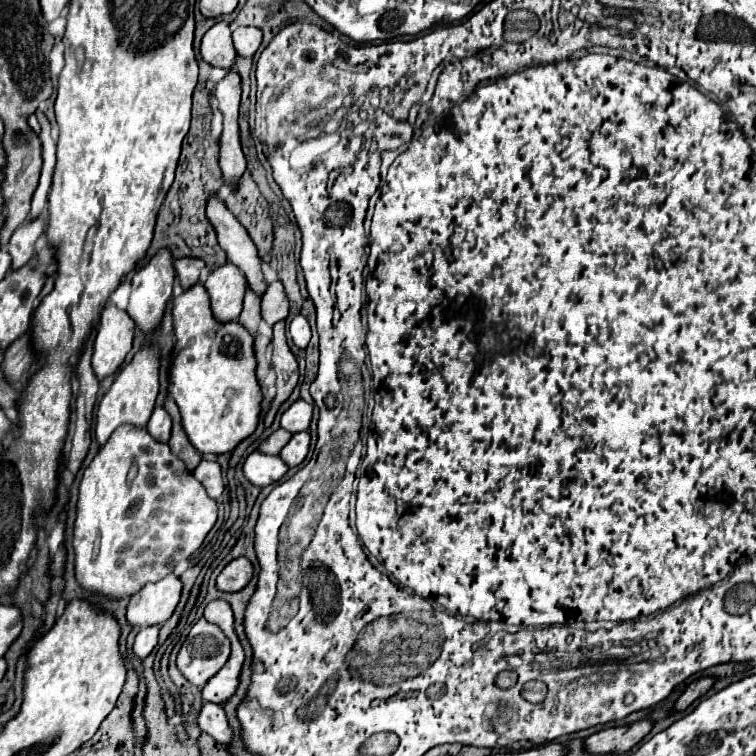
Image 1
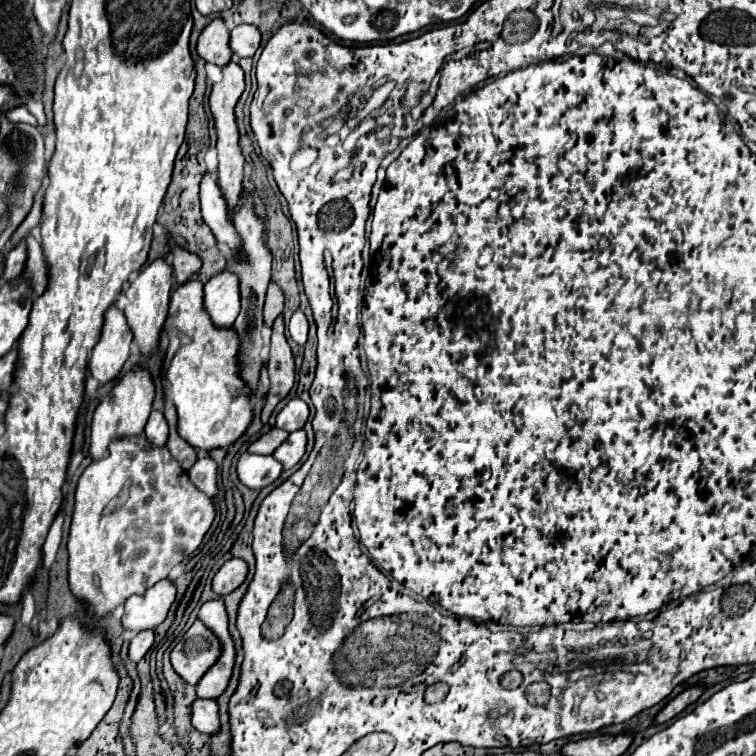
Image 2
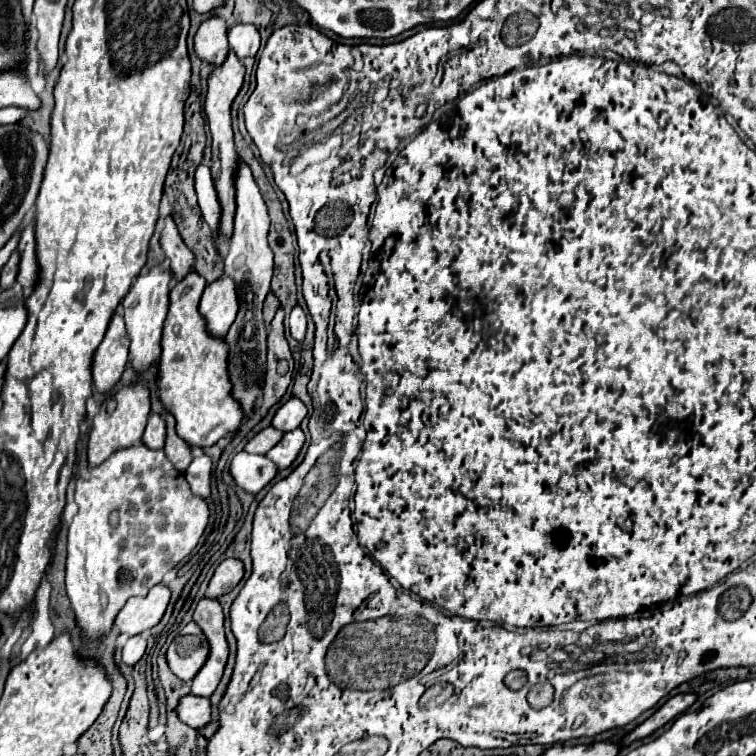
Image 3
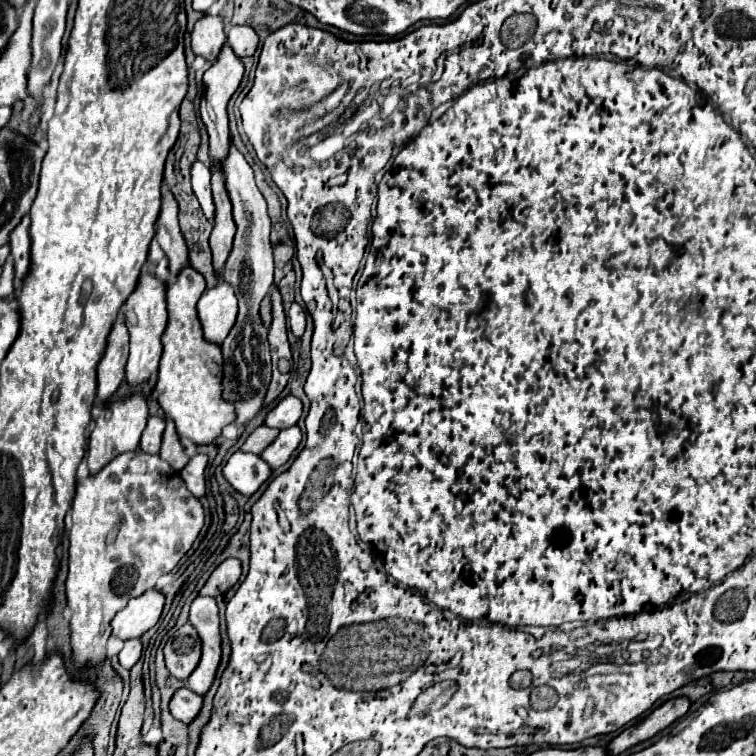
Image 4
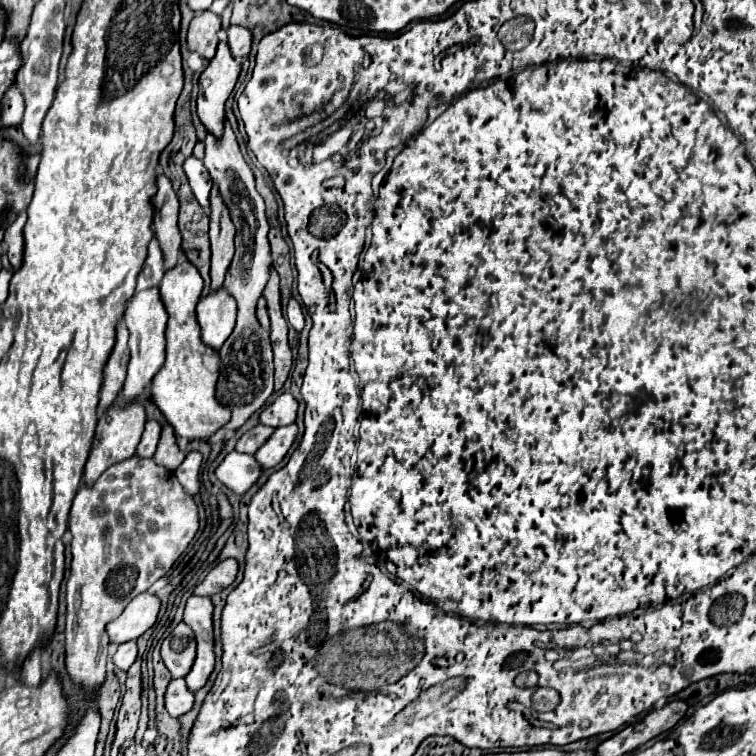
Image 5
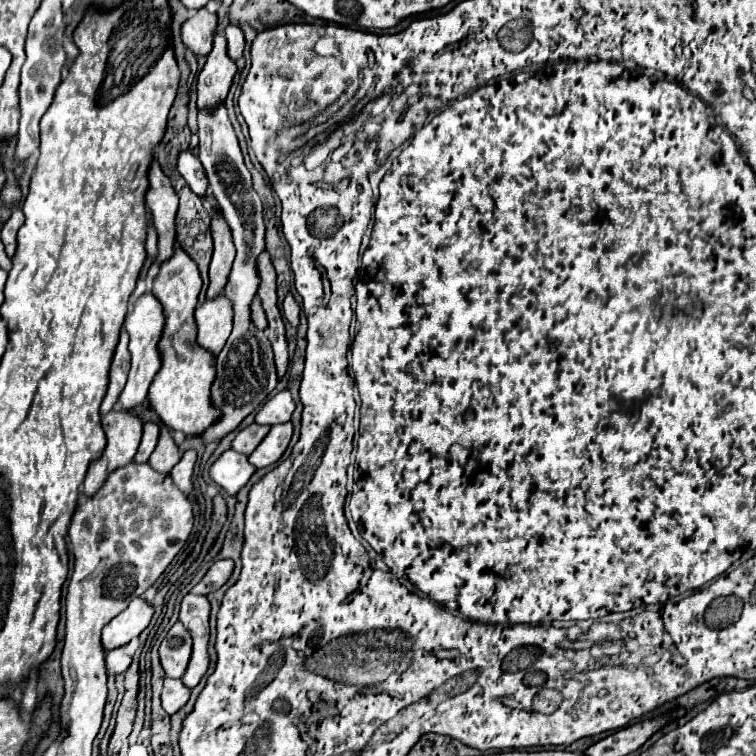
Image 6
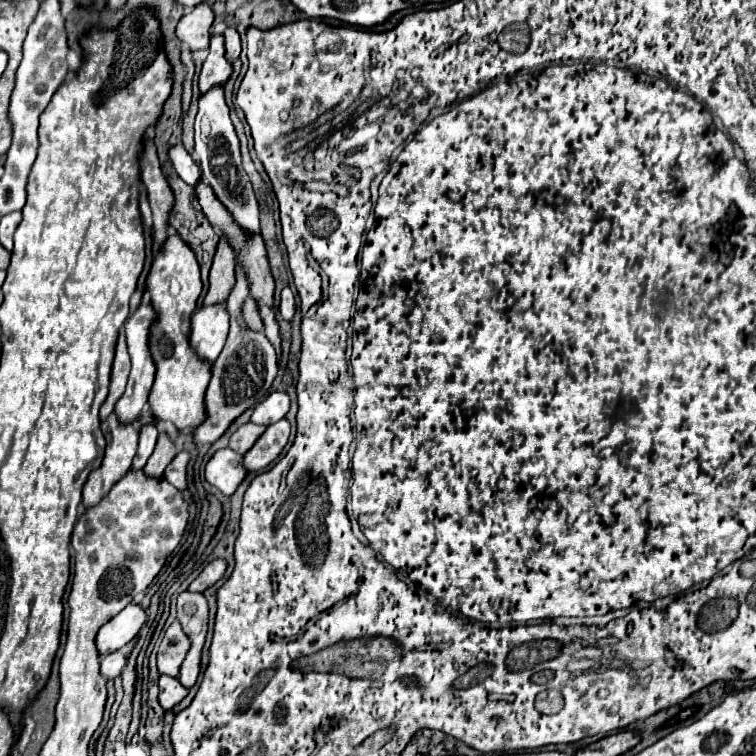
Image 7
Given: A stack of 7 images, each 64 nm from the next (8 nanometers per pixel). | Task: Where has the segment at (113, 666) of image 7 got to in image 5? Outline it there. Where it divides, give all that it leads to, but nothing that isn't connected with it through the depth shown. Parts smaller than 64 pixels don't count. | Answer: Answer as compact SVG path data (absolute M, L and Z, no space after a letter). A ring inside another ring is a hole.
M124 642L118 646L116 654L112 656L112 664L118 670L128 670L136 660L136 642Z

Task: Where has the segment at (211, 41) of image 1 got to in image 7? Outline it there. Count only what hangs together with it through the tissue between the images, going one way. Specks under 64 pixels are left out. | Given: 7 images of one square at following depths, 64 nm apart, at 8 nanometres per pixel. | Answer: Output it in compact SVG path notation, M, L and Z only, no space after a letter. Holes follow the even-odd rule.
M198 4L192 12L186 12L180 18L176 26L176 36L190 50L204 50L208 48L208 40L210 40L208 30L212 20L214 20L212 8L208 4Z

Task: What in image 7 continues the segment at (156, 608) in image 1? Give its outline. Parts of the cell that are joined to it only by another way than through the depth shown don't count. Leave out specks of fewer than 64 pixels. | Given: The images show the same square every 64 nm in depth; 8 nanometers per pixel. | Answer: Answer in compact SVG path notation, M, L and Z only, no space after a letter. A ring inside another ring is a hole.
M138 604L126 606L120 614L116 614L110 622L106 622L96 636L96 648L100 658L108 652L114 652L126 646L146 622L146 612Z

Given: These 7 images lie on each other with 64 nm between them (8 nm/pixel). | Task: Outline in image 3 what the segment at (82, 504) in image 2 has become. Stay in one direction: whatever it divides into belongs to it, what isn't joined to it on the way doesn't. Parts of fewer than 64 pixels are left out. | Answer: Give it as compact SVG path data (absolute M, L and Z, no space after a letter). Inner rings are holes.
M144 444L114 452L104 464L90 468L86 476L78 478L76 504L78 512L68 530L66 592L82 632L82 642L96 646L110 634L114 618L128 598L144 596L192 552L208 524L210 512L206 502L190 492L184 474L168 462L164 452L150 450Z

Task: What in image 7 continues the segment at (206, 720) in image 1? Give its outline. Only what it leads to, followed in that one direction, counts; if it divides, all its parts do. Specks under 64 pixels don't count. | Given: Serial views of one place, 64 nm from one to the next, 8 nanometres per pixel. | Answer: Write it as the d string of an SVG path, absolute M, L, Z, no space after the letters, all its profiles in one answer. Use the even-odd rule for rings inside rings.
M164 674L158 678L158 686L160 686L158 700L160 700L160 706L164 710L170 710L172 706L176 706L188 694L188 690L176 678L170 678L170 676L164 676Z

